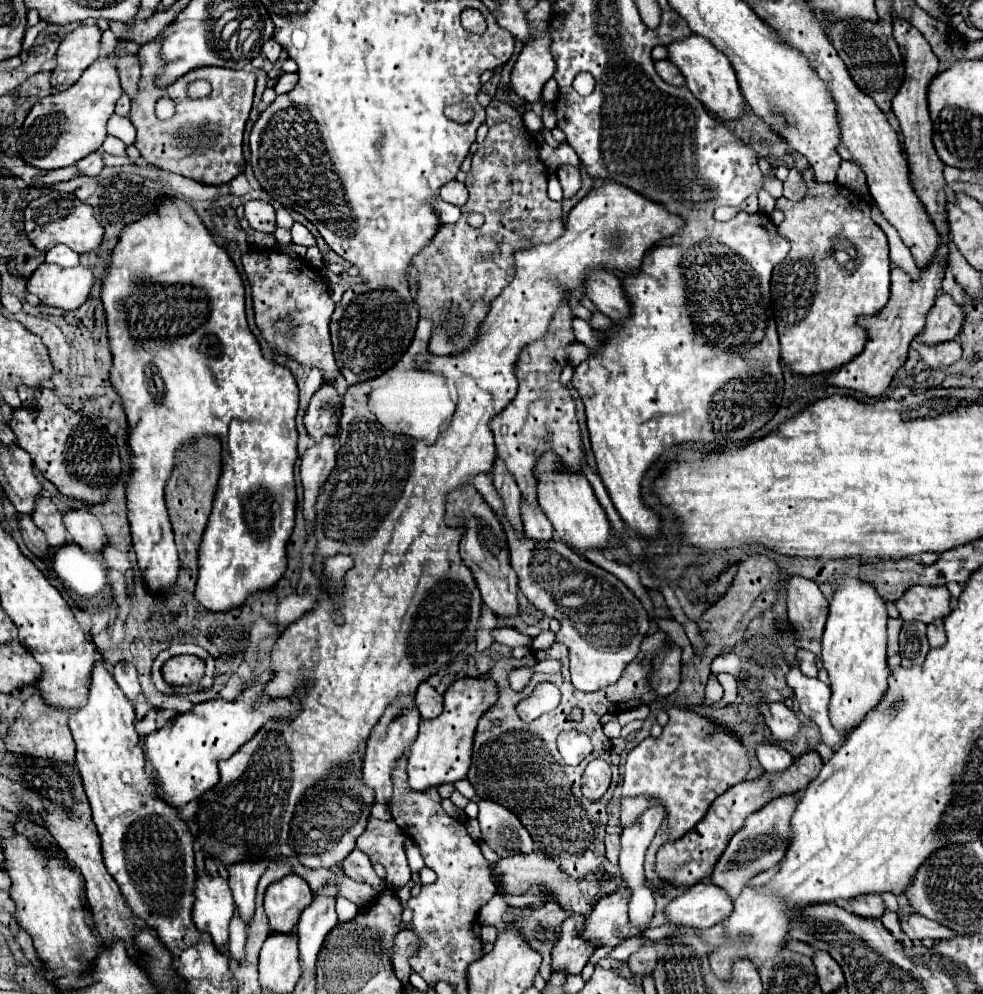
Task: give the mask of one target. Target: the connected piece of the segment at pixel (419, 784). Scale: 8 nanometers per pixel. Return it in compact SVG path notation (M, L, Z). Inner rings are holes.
M463 677L451 683L445 691L445 709L437 719L423 719L419 725L419 735L409 751L409 785L411 789L423 791L443 783L455 783L467 777L471 755L473 755L473 735L481 715L497 703L497 685L489 677Z

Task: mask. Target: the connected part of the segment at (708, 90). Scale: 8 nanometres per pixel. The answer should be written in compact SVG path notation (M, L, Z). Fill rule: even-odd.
M691 35L683 41L675 41L669 47L669 61L673 61L687 79L689 91L719 119L739 121L745 113L745 99L741 95L735 71L725 55L721 55L705 37Z

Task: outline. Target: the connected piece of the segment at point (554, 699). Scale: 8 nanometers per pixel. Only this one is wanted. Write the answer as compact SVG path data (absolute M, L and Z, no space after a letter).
M547 682L541 683L531 697L523 699L517 705L517 715L525 723L531 723L539 715L543 715L547 711L553 711L559 705L559 699L561 699L561 693L559 693L559 689L556 689L555 685Z

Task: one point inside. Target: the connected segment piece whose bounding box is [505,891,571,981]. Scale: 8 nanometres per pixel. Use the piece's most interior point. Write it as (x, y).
(542, 925)

